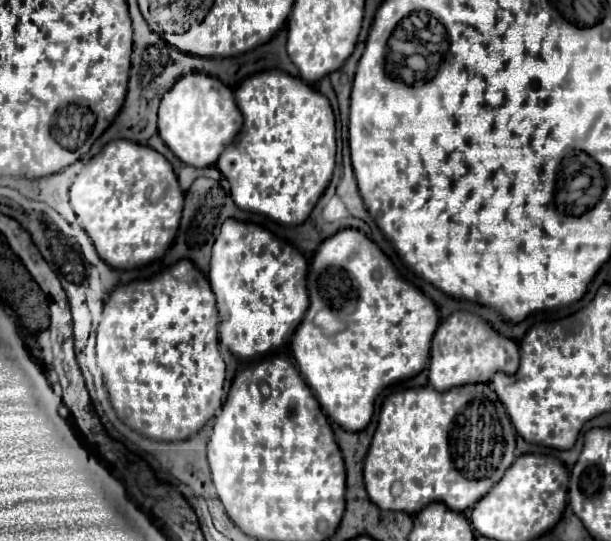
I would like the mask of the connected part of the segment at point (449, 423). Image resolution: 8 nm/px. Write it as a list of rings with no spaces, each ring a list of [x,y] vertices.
[[[488,383],[462,385],[444,393],[432,387],[414,387],[394,393],[382,403],[378,429],[364,463],[364,485],[370,499],[380,509],[414,515],[428,503],[440,501],[452,511],[466,511],[502,479],[506,469],[514,463],[514,449],[516,431]]]

